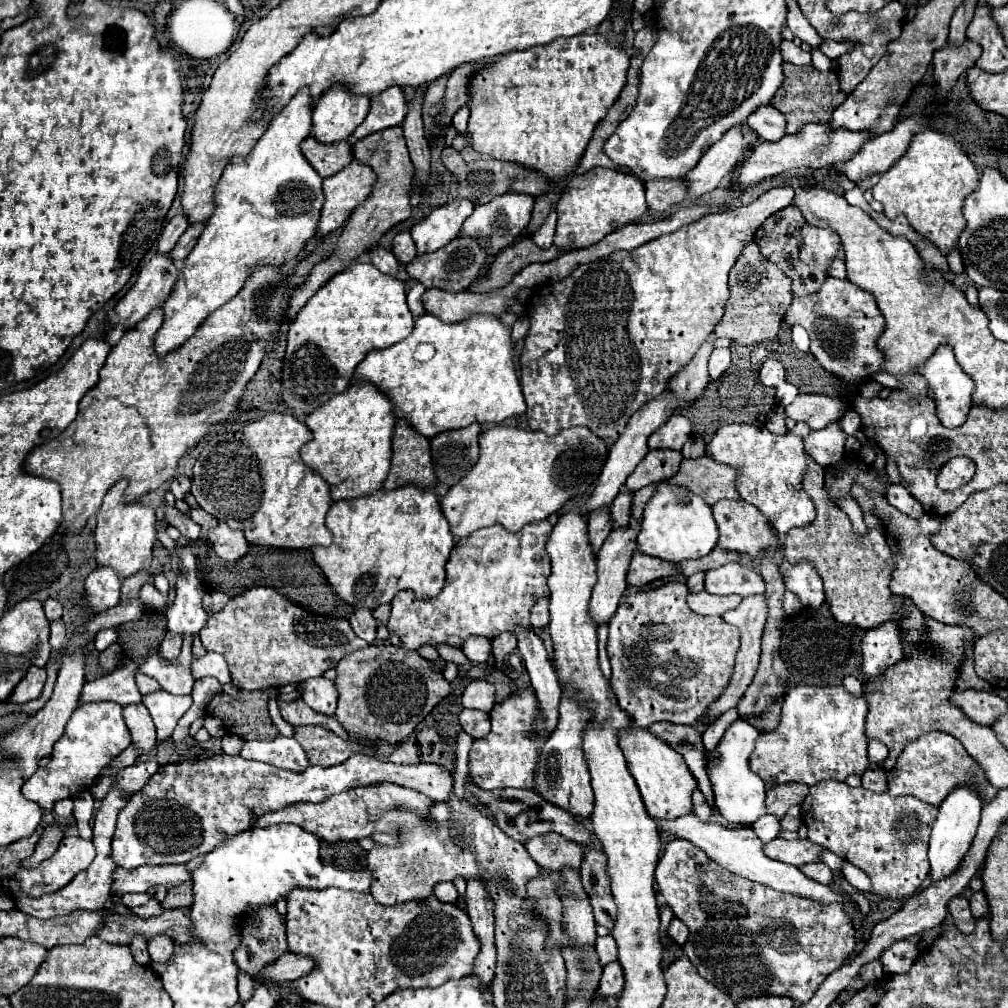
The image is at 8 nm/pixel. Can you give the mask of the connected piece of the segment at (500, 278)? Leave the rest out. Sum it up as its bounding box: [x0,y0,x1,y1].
[468,238,562,292]

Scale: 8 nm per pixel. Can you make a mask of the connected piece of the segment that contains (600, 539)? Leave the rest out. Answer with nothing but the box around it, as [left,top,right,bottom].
[588,508,612,552]

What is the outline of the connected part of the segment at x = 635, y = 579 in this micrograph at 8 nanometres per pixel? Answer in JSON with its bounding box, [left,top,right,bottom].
[626,552,680,588]

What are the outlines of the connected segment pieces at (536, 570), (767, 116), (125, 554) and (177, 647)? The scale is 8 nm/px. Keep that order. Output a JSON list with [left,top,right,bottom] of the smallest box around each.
[[388,520,552,650],[746,104,786,142],[94,480,156,580],[158,631,182,659]]

